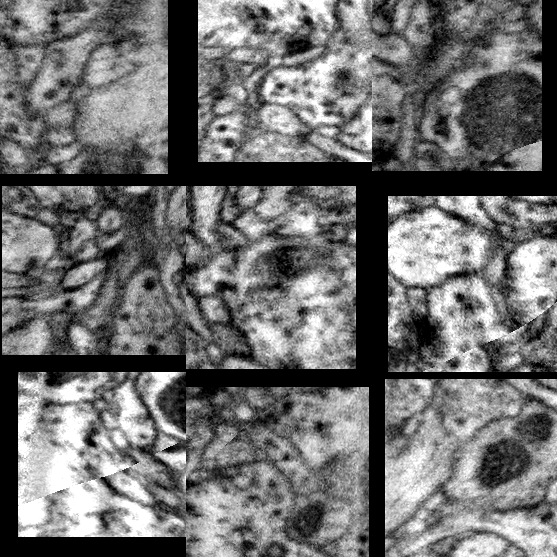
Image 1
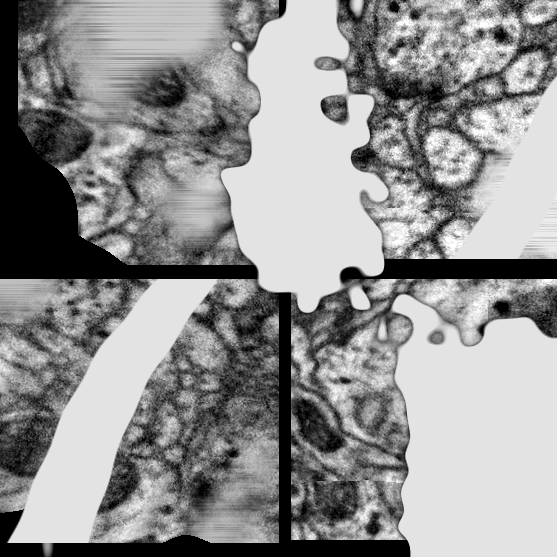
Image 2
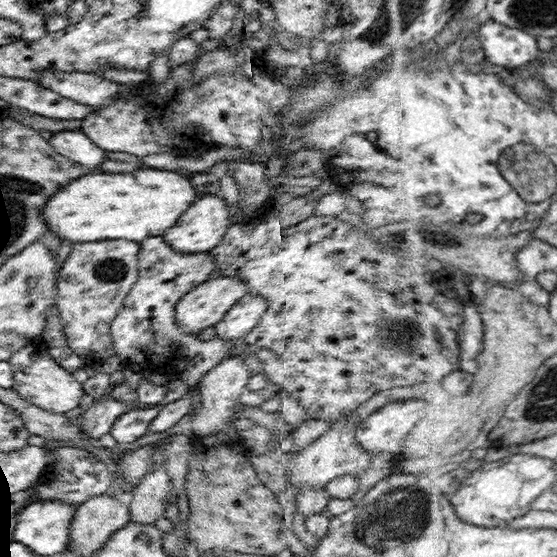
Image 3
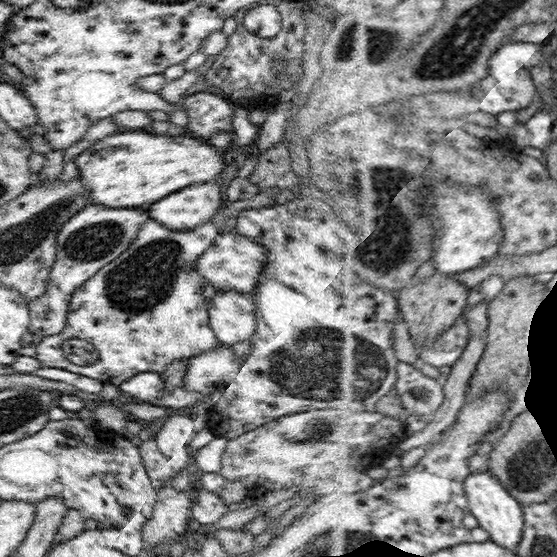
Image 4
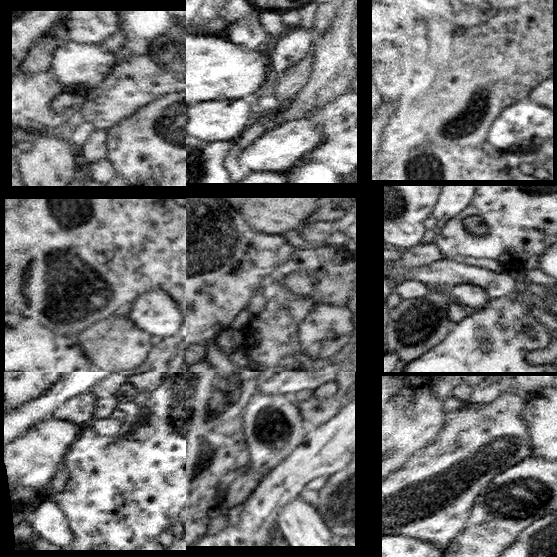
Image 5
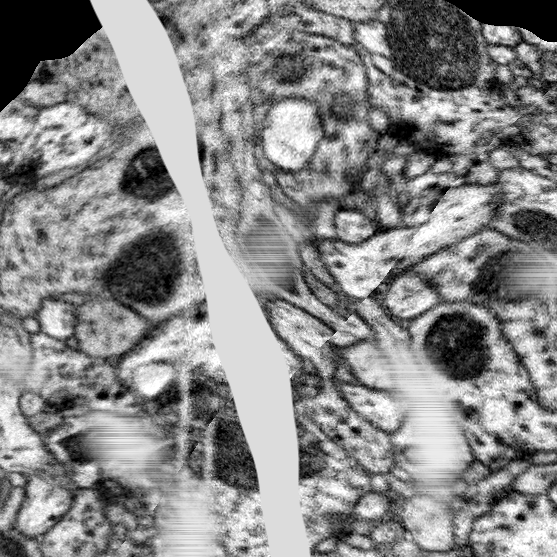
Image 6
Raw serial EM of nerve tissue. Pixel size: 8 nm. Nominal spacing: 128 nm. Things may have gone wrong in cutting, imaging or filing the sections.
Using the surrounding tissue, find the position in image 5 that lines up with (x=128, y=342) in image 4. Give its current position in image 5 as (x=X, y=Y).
(x=523, y=218)

